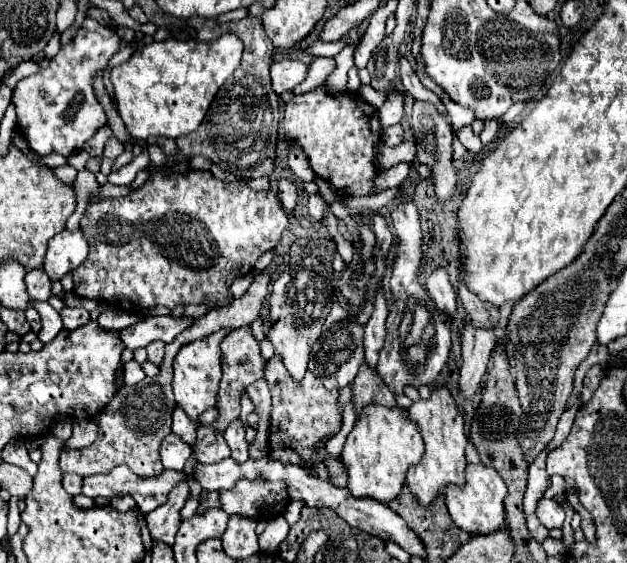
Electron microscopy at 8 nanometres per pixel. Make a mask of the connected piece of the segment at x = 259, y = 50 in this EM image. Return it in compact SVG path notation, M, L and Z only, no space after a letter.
M244 17L240 21L218 25L212 19L202 19L196 25L200 41L216 39L224 33L234 33L244 43L244 55L240 67L218 91L214 103L210 105L198 131L178 139L178 149L186 157L202 155L214 165L228 169L240 179L266 177L276 167L276 143L278 143L278 123L280 123L280 101L272 91L270 65L272 65L272 43L266 37L258 17Z

